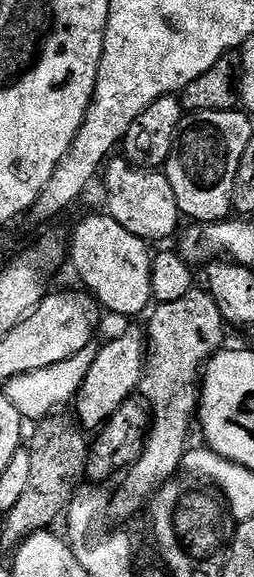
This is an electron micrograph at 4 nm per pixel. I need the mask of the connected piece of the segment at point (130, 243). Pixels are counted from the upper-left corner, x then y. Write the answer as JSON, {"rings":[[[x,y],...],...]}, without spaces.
{"rings":[[[101,216],[86,217],[75,227],[74,235],[68,239],[69,264],[74,264],[79,279],[87,285],[83,286],[105,312],[107,309],[118,317],[138,317],[154,301],[151,246],[132,235],[132,231],[124,231],[116,219]]]}

